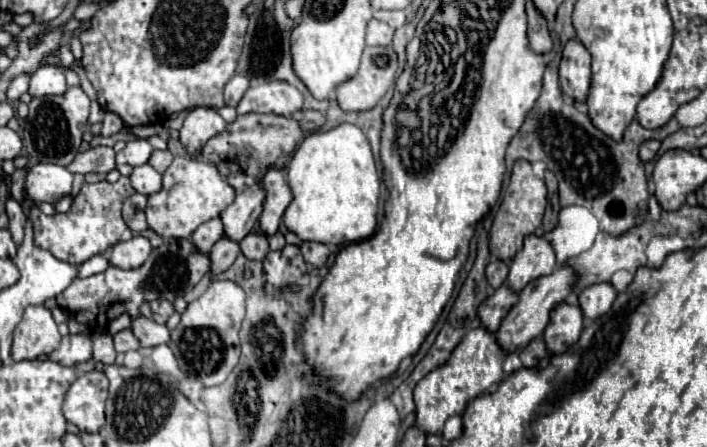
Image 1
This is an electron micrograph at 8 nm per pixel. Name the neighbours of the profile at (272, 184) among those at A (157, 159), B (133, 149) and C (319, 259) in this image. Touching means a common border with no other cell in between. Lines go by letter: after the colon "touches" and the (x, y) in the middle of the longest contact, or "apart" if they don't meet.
A: apart
B: apart
C: apart

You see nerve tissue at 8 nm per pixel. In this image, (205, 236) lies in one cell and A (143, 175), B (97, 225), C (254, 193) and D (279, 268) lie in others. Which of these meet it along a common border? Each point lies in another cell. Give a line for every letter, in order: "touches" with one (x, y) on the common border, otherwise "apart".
A: apart
B: apart
C: touches (222, 226)
D: apart

